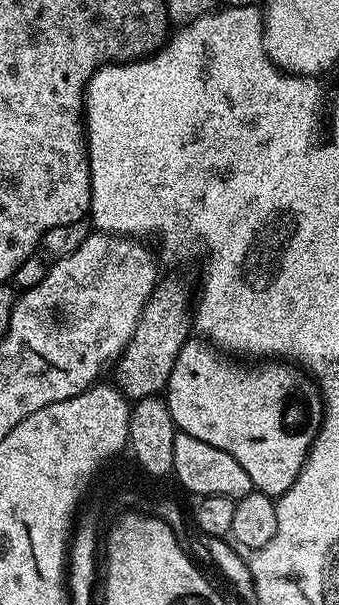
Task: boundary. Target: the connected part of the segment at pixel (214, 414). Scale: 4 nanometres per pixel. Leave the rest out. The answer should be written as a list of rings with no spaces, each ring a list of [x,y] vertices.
[[[196,339],[186,341],[171,370],[167,403],[174,425],[199,438],[199,442],[207,442],[231,454],[231,458],[247,470],[247,478],[251,478],[256,491],[279,498],[297,480],[313,439],[321,429],[323,401],[313,377],[292,362],[265,362],[258,372],[248,372],[241,365],[244,363],[226,358],[204,339]]]

